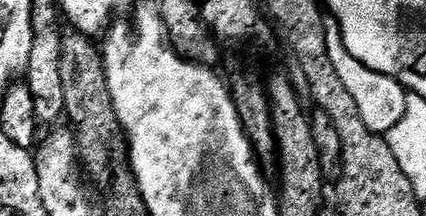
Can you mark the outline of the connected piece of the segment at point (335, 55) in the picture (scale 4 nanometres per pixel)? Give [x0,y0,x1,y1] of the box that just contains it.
[324,18,409,136]

